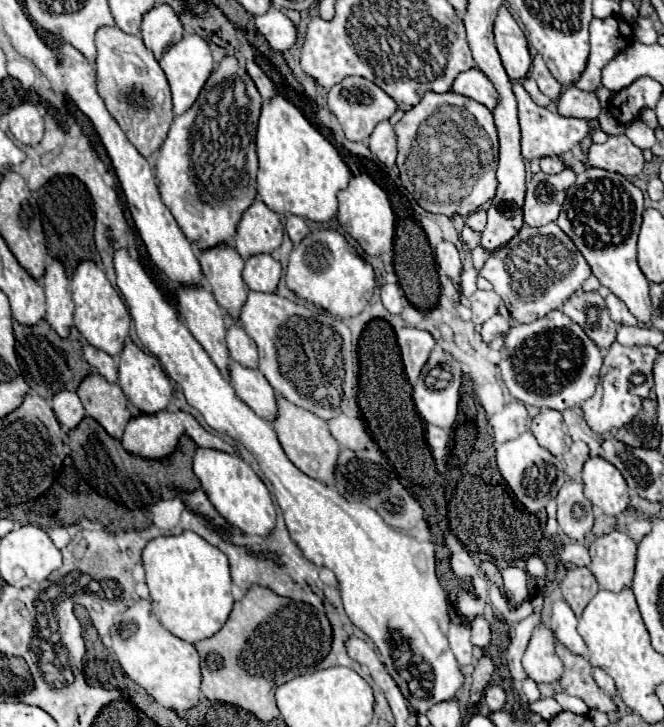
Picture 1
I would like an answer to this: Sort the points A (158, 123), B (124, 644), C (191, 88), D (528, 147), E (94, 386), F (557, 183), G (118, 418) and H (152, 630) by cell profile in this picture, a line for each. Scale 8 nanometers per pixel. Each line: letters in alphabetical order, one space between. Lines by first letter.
A
B H
C
D
E G
F

